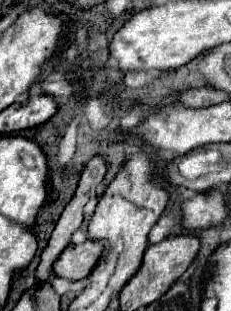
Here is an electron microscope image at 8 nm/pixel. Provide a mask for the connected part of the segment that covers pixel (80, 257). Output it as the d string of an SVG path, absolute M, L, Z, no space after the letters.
M86 240L82 244L68 244L66 250L58 256L52 270L58 278L82 280L90 274L90 270L100 260L104 250L106 250L104 242L96 240Z

